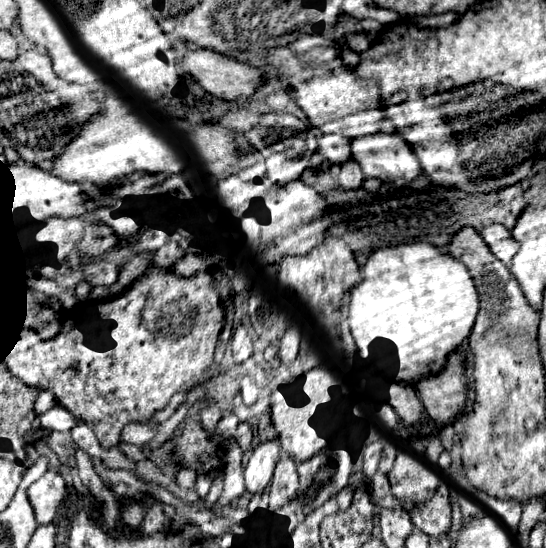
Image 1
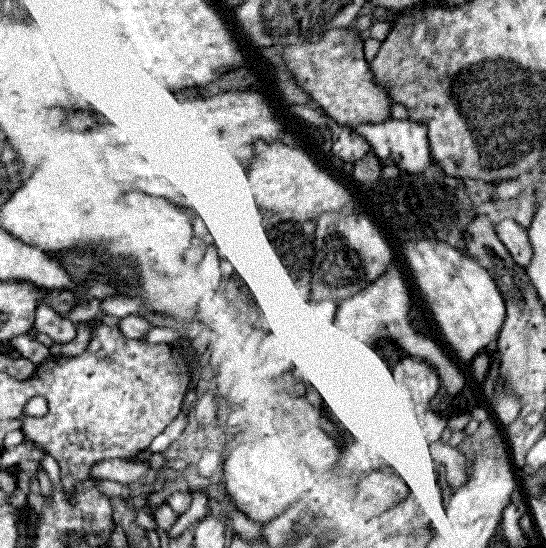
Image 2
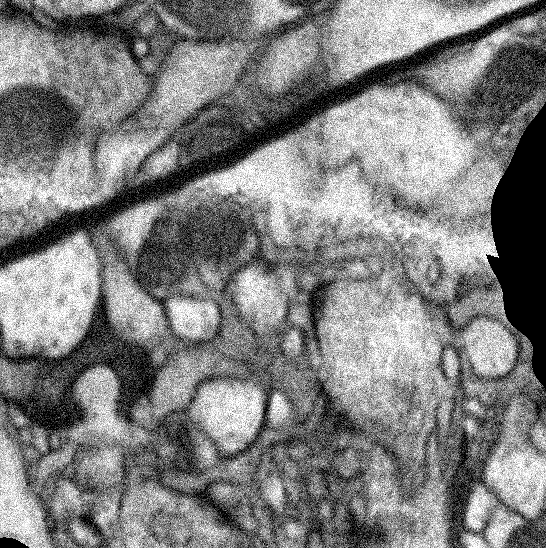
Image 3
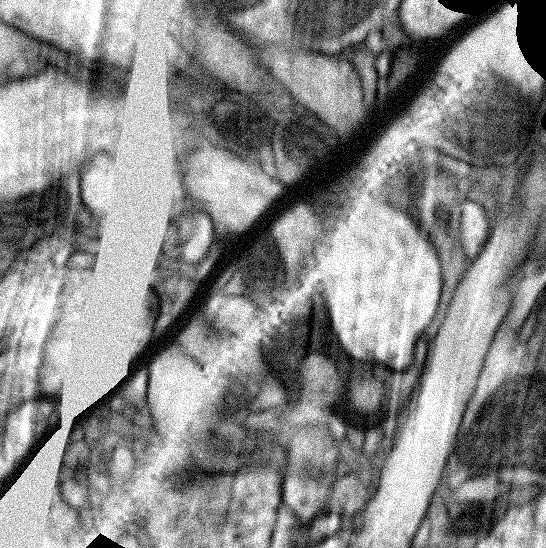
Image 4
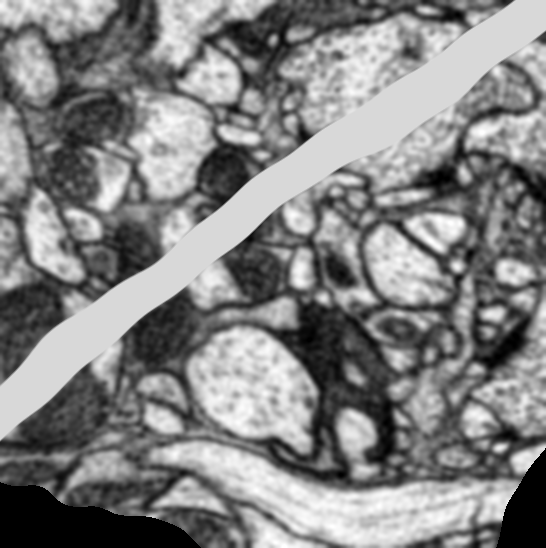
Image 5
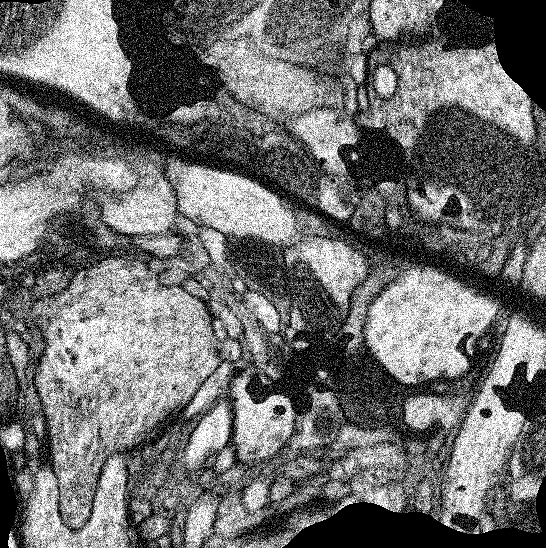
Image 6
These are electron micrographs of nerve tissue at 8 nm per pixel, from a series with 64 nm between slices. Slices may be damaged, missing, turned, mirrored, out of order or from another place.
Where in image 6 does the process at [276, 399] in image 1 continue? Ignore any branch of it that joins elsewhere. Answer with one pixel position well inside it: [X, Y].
[264, 419]

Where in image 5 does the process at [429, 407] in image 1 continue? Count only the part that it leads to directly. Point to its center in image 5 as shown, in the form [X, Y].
[326, 460]

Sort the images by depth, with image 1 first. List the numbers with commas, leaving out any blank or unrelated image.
1, 2, 3, 4, 5, 6

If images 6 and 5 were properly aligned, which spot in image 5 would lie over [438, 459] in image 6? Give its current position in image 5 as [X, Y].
[405, 468]

